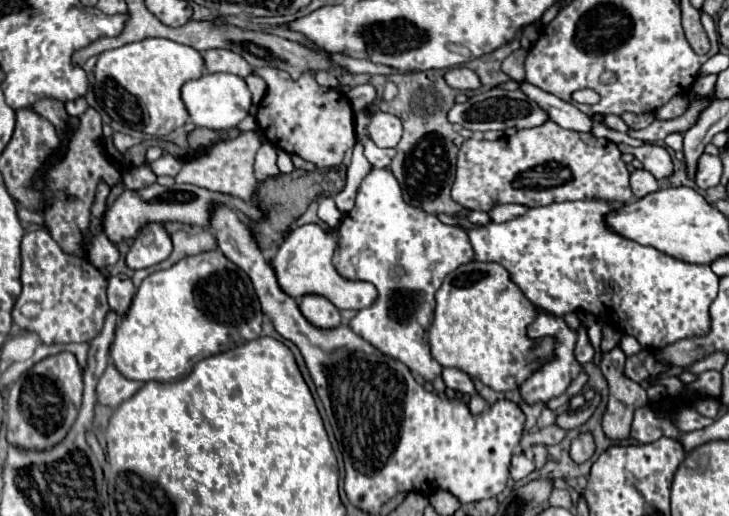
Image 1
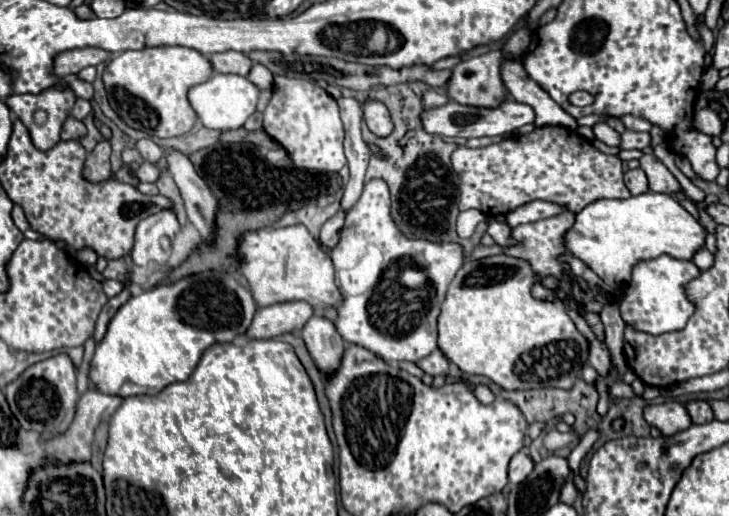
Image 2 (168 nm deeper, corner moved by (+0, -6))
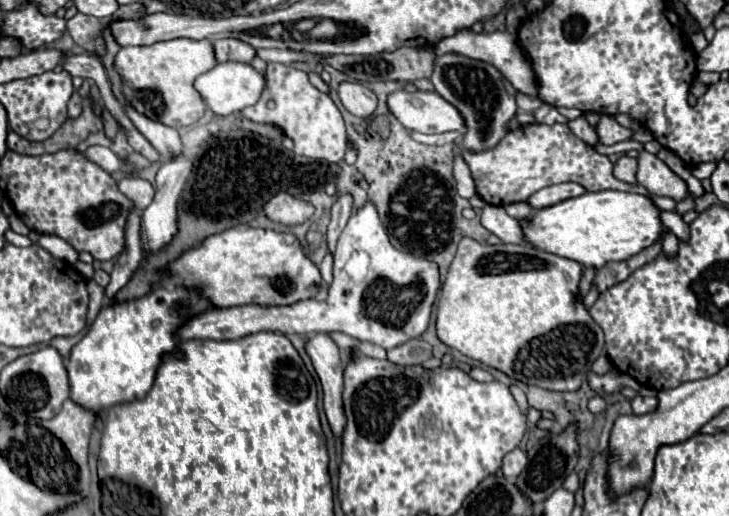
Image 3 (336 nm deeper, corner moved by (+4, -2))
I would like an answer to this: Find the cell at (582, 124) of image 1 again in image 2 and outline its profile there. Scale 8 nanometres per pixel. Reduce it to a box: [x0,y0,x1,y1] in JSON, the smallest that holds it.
[501,60,577,130]

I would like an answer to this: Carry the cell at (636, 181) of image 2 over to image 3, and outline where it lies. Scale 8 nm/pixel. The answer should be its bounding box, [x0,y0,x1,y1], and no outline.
[615,156,637,184]

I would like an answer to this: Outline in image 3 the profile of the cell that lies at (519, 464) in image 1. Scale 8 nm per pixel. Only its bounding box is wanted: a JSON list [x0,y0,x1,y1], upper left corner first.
[501,448,527,476]

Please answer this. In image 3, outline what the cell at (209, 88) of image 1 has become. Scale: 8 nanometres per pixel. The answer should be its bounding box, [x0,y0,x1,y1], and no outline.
[195,62,265,116]

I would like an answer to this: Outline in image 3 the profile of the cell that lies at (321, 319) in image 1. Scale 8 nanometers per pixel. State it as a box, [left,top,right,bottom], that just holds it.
[307,334,345,440]

